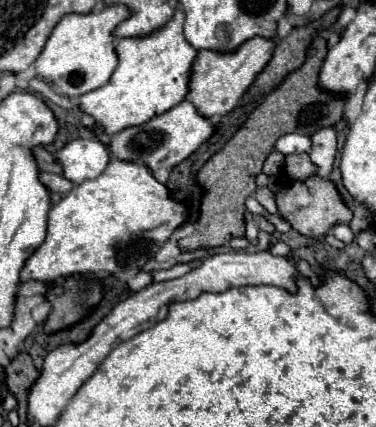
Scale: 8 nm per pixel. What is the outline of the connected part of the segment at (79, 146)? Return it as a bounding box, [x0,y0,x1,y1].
[54,138,110,184]

